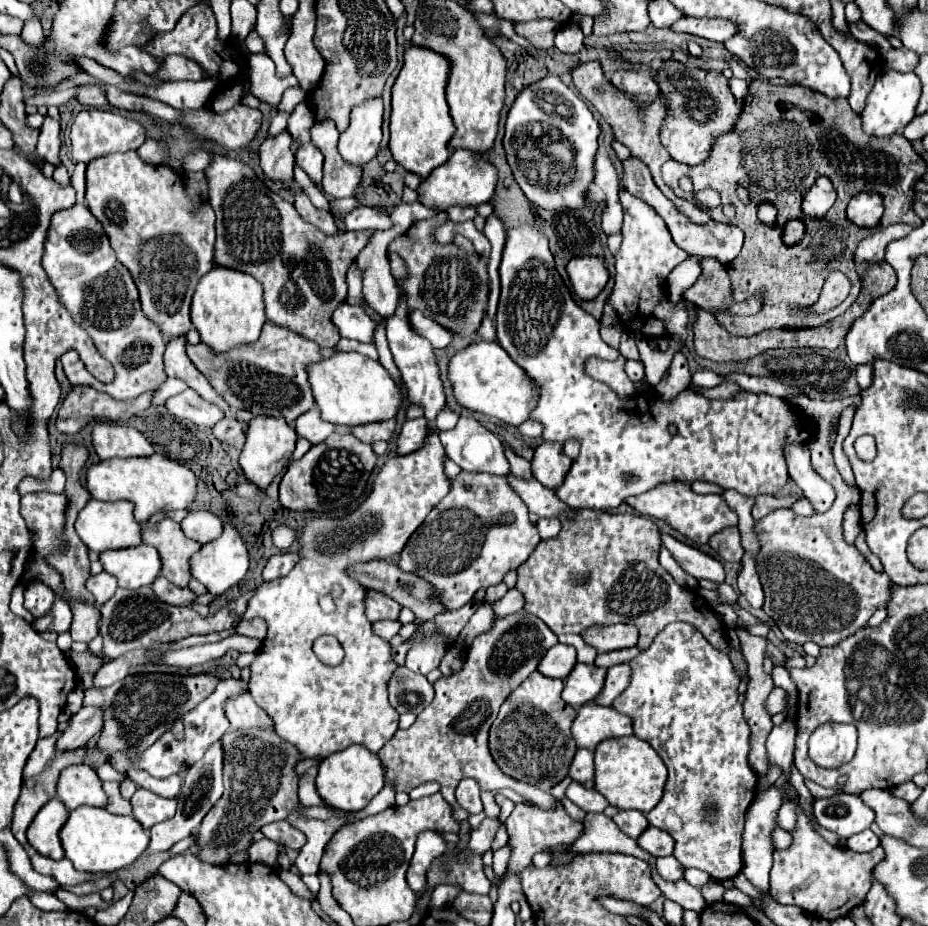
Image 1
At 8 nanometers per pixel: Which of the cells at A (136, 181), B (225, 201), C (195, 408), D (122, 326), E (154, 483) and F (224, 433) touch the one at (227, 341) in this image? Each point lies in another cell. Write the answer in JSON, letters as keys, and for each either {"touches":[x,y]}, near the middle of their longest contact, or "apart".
{"A":{"touches":[194,292]},"B":{"touches":[250,275]},"C":"apart","D":"apart","E":"apart","F":"apart"}

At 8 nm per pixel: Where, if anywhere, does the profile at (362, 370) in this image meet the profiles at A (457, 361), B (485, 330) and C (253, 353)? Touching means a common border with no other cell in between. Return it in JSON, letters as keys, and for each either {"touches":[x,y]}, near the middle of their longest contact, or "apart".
{"A":"apart","B":"apart","C":{"touches":[308,380]}}

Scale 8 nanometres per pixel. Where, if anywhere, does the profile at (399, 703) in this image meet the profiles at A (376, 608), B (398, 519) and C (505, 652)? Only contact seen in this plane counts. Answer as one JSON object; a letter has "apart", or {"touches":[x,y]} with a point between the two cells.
{"A":"apart","B":{"touches":[387,693]},"C":{"touches":[431,701]}}

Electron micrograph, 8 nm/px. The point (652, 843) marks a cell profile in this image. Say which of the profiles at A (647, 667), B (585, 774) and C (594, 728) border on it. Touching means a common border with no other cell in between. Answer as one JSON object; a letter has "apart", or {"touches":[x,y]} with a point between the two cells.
{"A":{"touches":[668,833]},"B":"apart","C":"apart"}

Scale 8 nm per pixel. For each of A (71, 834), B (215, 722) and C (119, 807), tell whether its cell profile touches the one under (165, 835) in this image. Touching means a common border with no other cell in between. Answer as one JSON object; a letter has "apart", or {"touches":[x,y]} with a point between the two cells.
{"A":{"touches":[148,842]},"B":{"touches":[202,756]},"C":"apart"}

